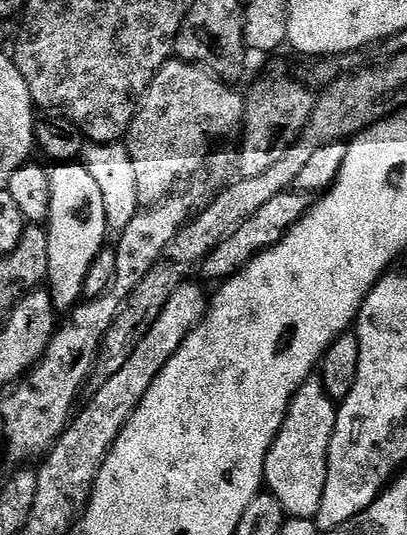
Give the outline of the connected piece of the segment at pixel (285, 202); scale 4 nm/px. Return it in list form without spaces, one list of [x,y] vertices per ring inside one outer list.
[[[290,190],[269,200],[258,212],[253,212],[237,232],[225,239],[208,258],[201,263],[201,271],[207,278],[226,280],[232,278],[238,270],[243,270],[262,250],[275,246],[311,209],[312,197],[296,190]]]

